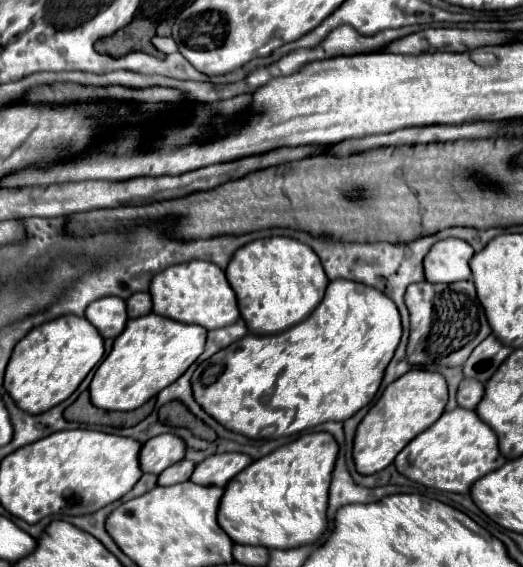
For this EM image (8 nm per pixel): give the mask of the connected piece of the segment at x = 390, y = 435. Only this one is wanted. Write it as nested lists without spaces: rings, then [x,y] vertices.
[[[414,368],[404,376],[400,376],[398,380],[394,380],[356,428],[352,450],[356,470],[368,476],[390,466],[394,458],[400,454],[400,450],[412,438],[430,428],[442,416],[446,402],[448,402],[448,386],[444,376],[438,372]]]

